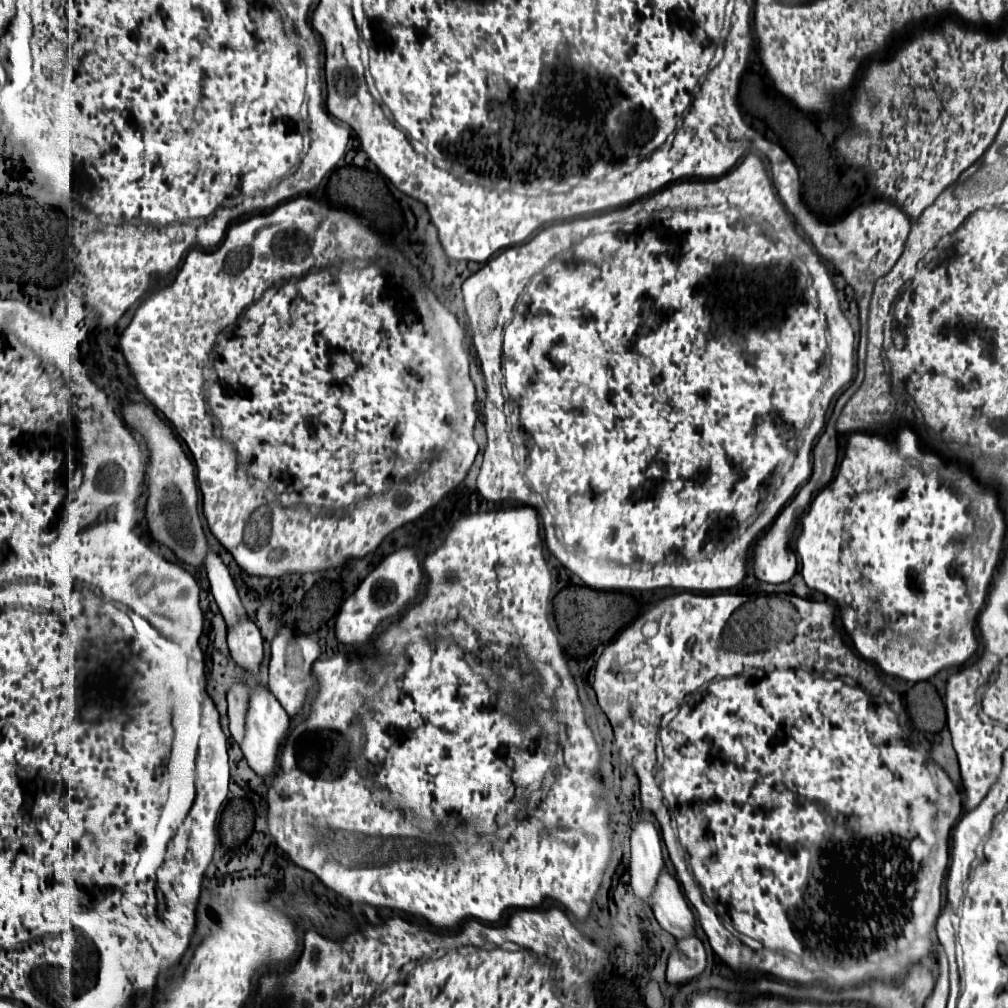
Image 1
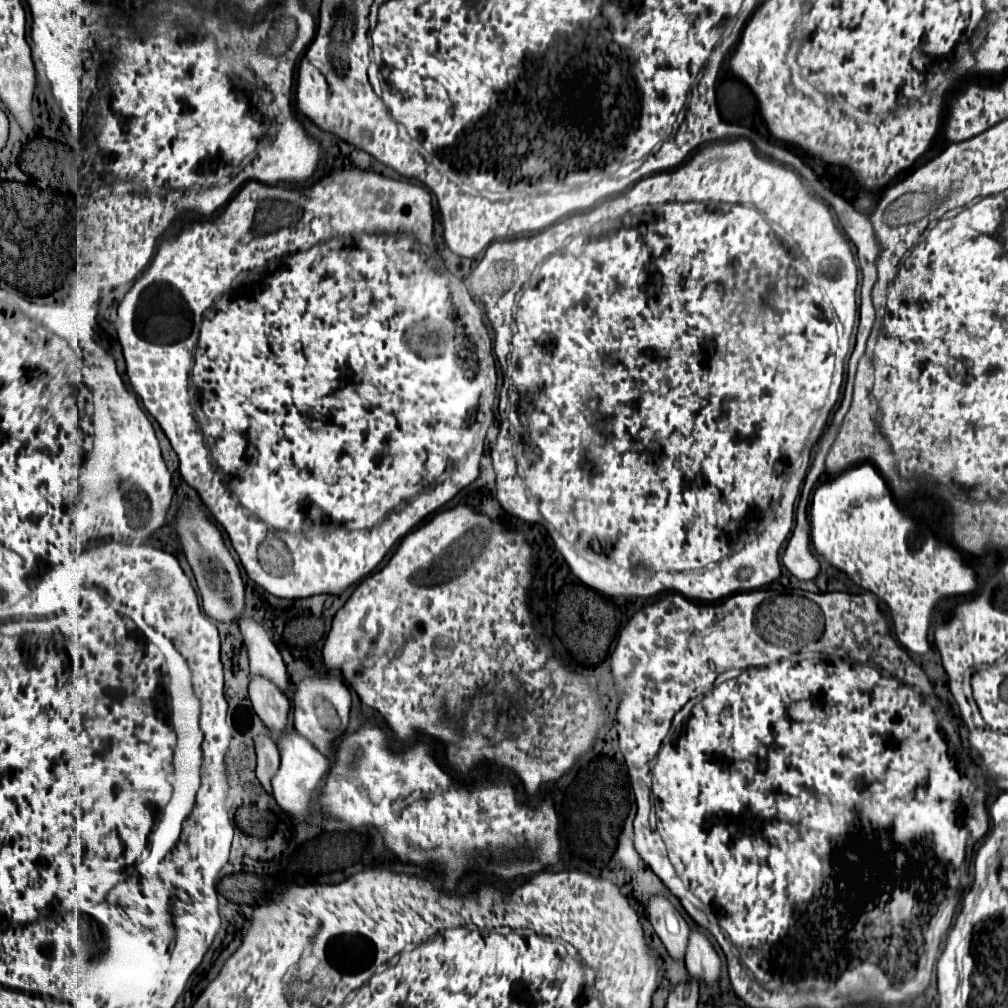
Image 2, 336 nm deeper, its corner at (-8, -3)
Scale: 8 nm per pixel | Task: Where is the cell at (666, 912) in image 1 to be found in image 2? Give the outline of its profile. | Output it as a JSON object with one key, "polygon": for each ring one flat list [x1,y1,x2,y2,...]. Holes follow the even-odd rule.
{"polygon":[[692,929,688,949,686,949,686,969,690,977,702,979,708,985,714,983,720,975,720,957,710,943,710,939,700,933,698,929]]}

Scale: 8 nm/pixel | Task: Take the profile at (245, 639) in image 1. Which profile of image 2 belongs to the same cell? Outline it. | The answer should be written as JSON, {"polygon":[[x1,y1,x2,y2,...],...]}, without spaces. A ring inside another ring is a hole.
{"polygon":[[252,675,248,695,256,715,264,721,270,731,282,731,288,719,290,701,284,697,280,687,262,675]]}

